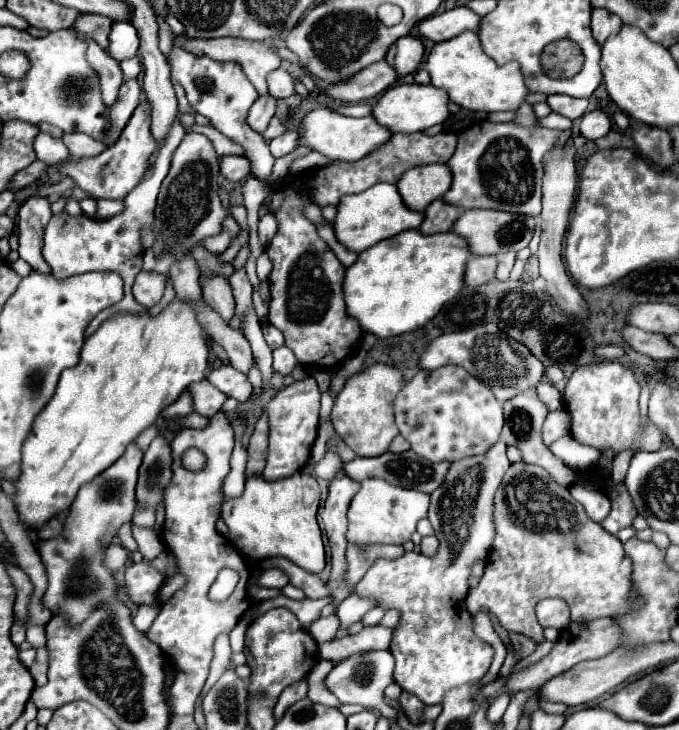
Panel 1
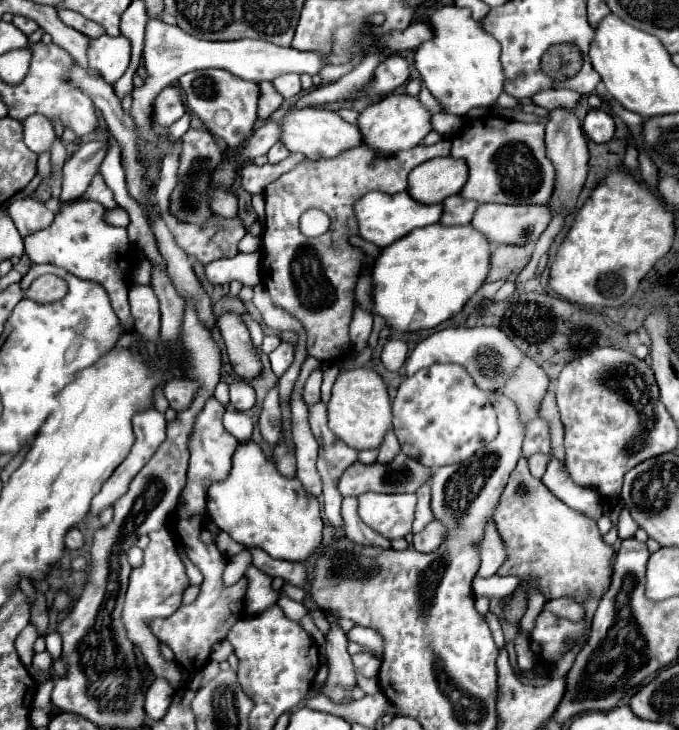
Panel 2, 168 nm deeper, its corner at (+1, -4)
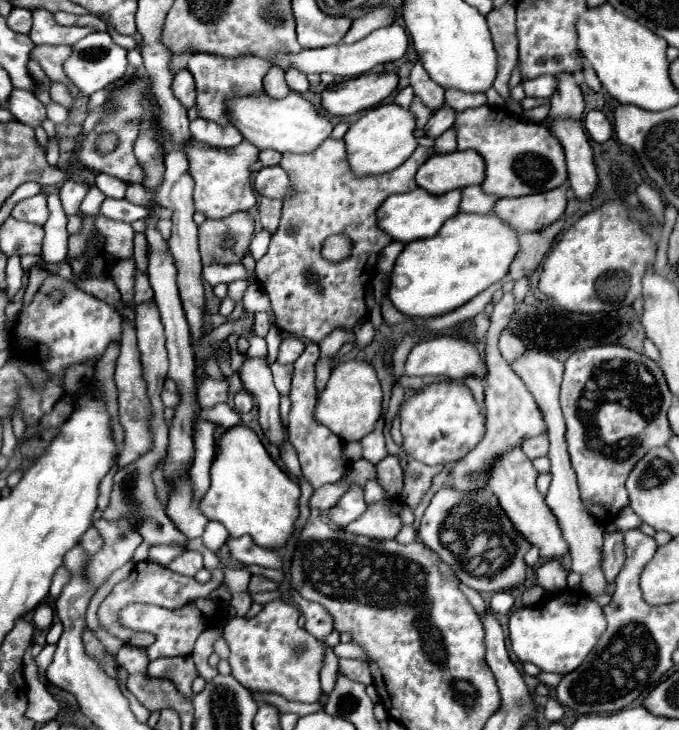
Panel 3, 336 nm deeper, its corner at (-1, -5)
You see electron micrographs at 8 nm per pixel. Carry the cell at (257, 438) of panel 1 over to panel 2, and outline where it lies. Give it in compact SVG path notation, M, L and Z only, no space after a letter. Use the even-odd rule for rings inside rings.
M272 388L262 404L262 414L258 420L258 428L262 432L262 438L268 444L276 444L280 434L280 406L278 406L278 388Z

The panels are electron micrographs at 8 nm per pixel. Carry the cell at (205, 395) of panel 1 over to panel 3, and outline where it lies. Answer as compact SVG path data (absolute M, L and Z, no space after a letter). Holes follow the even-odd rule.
M166 379L166 383L164 383L162 401L164 401L164 407L176 407L180 403L180 395L178 395L176 383L172 383L172 379Z

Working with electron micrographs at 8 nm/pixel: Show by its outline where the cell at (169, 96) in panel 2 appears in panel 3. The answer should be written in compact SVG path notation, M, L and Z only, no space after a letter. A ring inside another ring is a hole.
M188 69L178 71L174 75L172 89L174 89L174 95L180 99L180 103L184 107L190 109L196 103L196 85L194 85L194 77L192 77L192 73Z

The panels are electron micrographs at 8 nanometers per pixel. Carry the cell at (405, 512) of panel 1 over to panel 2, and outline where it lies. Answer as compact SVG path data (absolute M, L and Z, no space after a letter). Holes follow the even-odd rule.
M378 494L358 496L360 520L388 540L400 540L412 532L416 494Z

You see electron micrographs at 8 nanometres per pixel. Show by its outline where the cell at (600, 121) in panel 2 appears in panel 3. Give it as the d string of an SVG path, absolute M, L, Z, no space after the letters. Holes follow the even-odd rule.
M588 111L588 115L584 117L584 127L590 133L590 137L598 143L604 143L610 139L612 135L612 125L606 119L606 115L602 111Z

